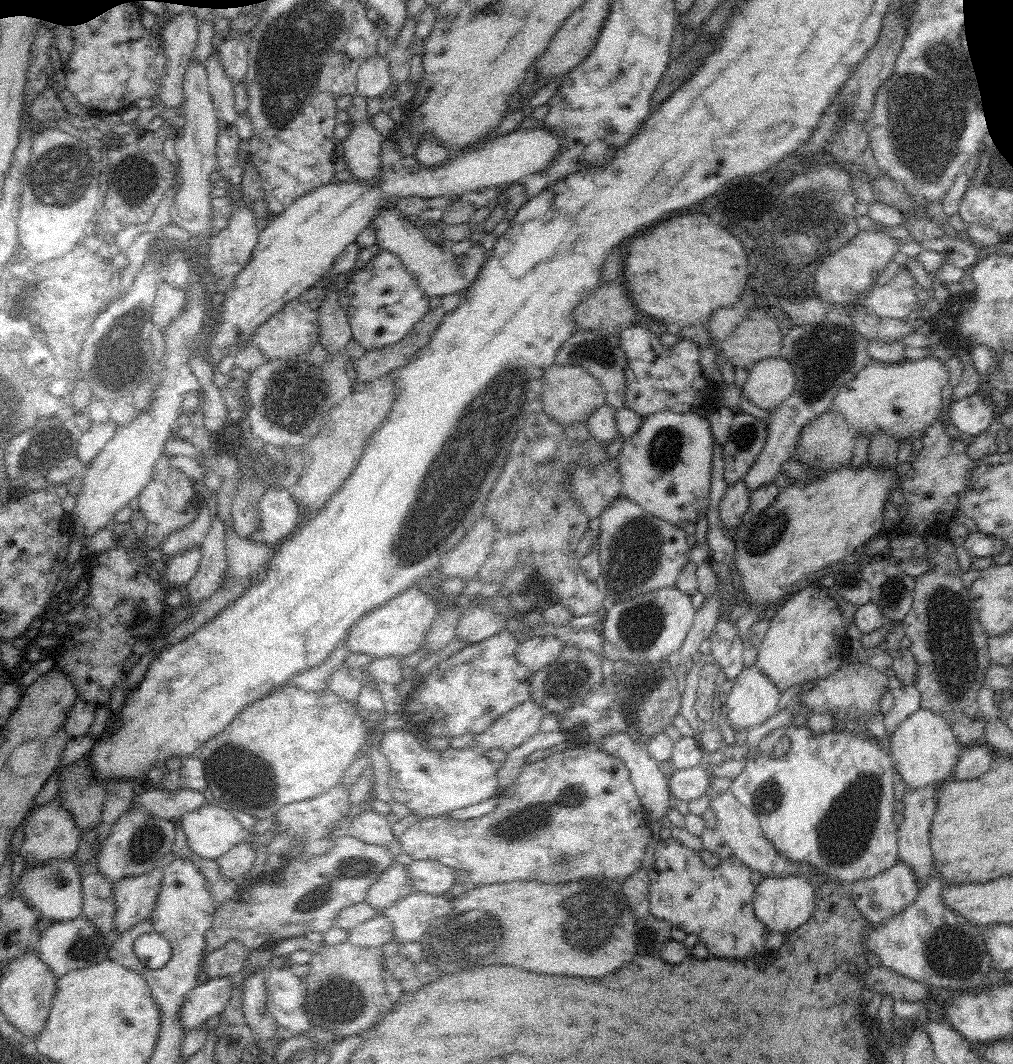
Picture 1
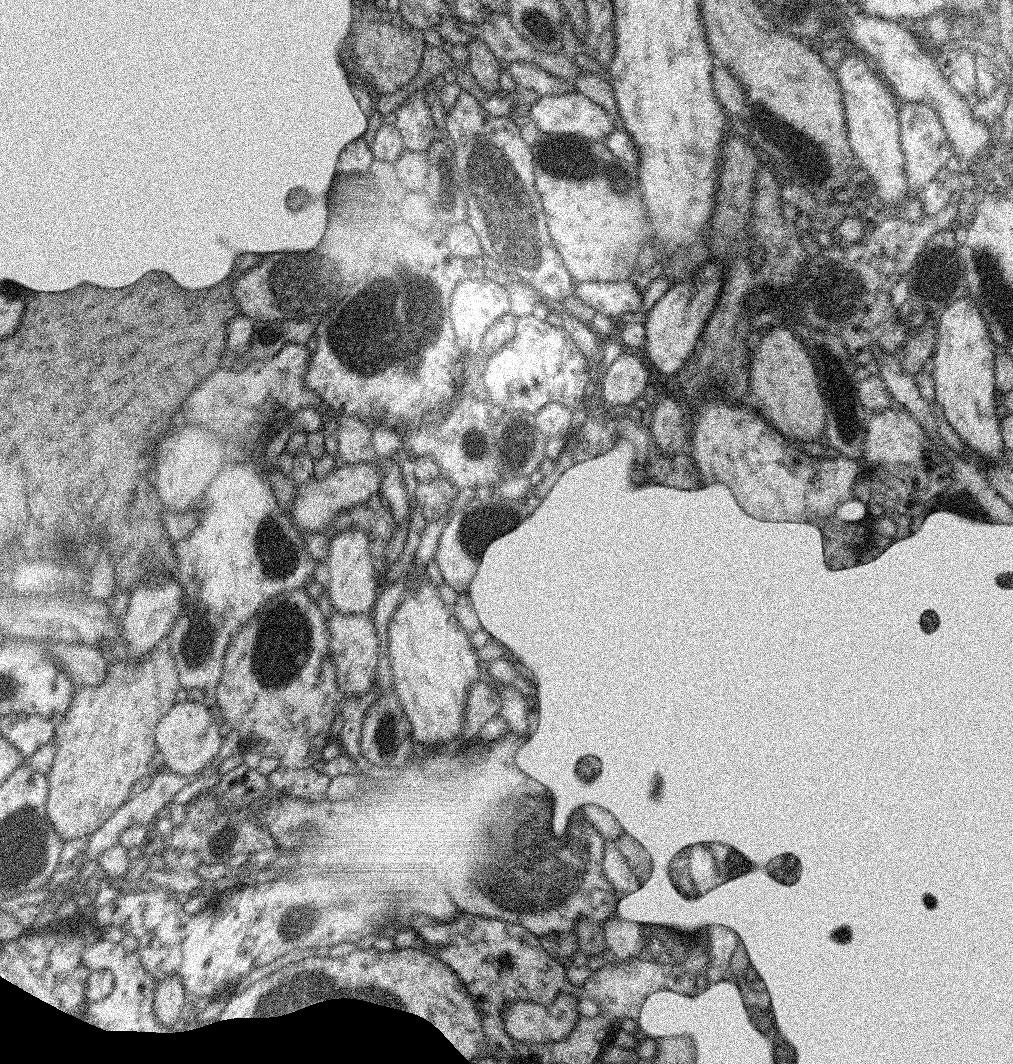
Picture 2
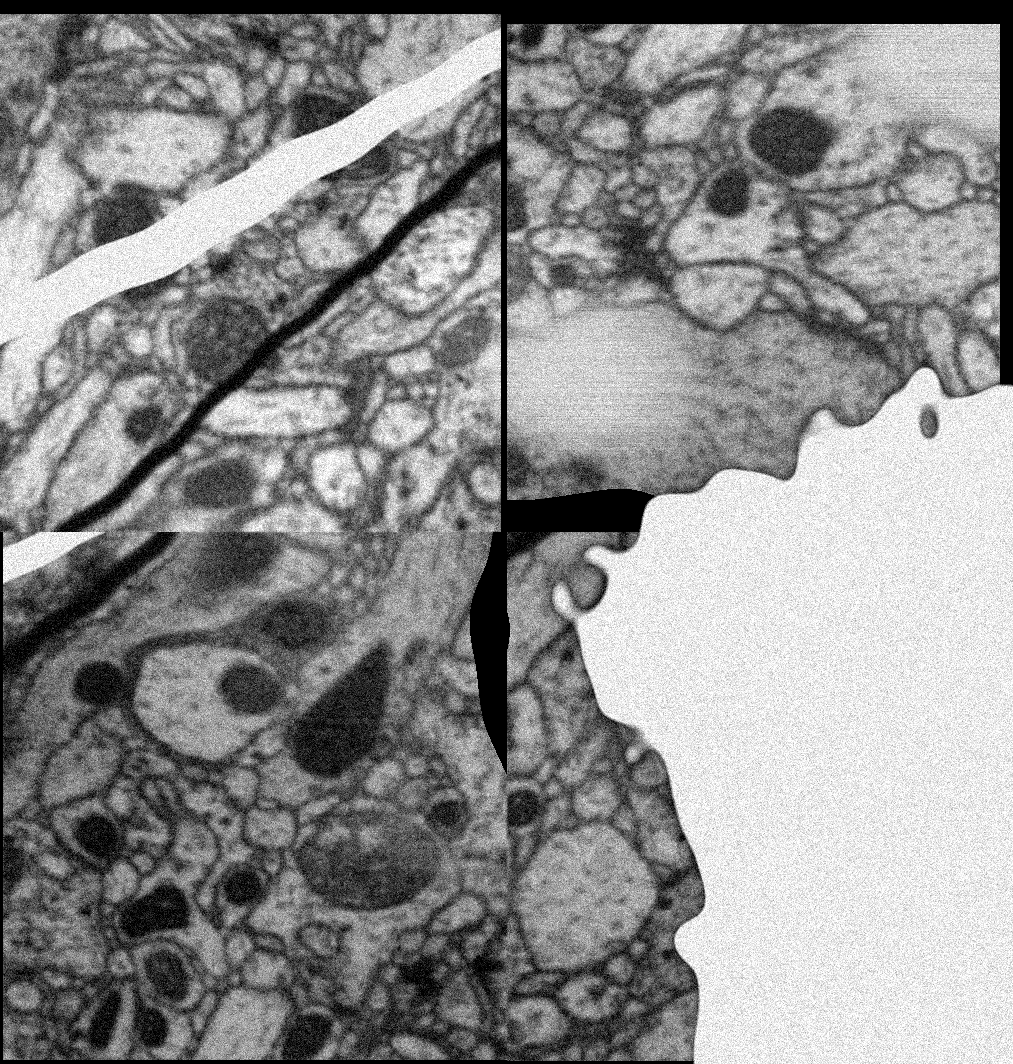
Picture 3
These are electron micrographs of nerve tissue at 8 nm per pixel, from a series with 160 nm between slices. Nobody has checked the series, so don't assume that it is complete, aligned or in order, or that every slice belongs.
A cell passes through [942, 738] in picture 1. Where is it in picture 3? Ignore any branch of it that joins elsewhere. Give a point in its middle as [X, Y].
[932, 186]

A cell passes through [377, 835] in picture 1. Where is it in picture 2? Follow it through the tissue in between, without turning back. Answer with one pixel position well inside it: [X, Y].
[462, 242]

